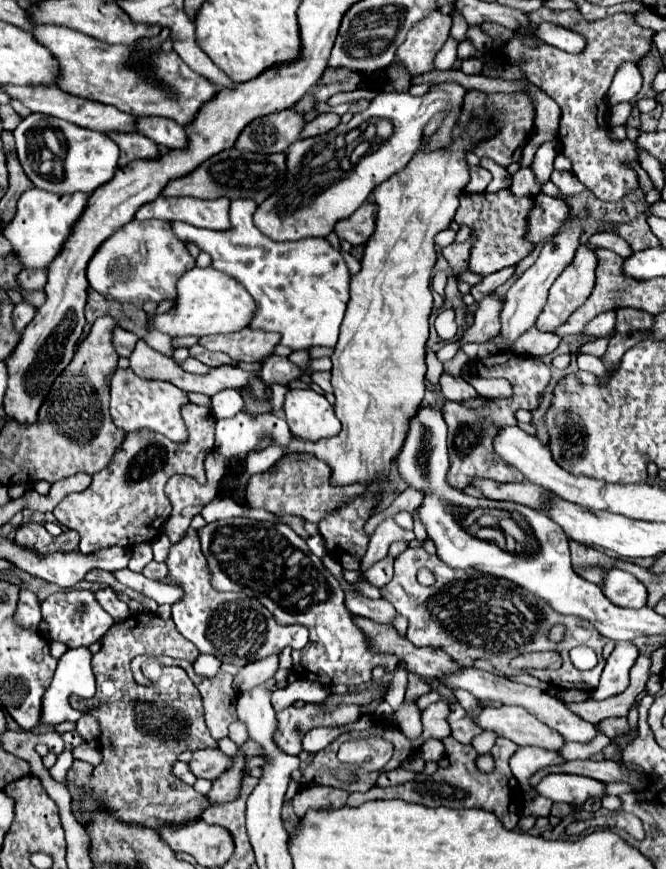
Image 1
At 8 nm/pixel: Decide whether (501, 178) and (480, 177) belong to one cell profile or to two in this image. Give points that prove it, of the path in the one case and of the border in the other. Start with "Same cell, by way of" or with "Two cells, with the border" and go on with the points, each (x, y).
Two cells, with the border (481, 165), (483, 168), (489, 170), (489, 172), (492, 174), (492, 180), (491, 182), (489, 182), (486, 191)

